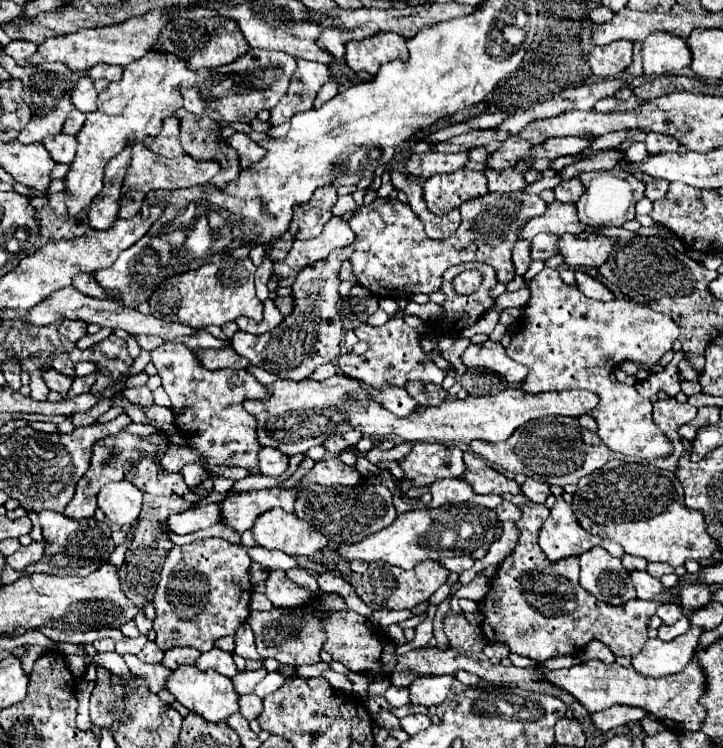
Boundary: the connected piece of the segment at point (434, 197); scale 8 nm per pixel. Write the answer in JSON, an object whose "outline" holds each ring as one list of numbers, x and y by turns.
{"outline":[[464,168,448,176,436,174,430,180,424,180,424,202,428,210,436,216,444,216,446,210,454,210,462,202,480,198,486,192,488,180,484,178,484,172]]}

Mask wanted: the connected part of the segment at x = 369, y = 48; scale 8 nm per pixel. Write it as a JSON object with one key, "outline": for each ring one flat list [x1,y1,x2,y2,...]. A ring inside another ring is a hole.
{"outline":[[378,32,376,36,370,36,370,38,364,38,364,40,352,40,346,44,346,54,344,54,344,60,346,64,354,70,354,72,368,72,368,74,376,74,378,68,384,64,384,62,392,62,396,58,406,58,408,56,408,48,406,48,406,40,402,36,396,36,392,32]]}

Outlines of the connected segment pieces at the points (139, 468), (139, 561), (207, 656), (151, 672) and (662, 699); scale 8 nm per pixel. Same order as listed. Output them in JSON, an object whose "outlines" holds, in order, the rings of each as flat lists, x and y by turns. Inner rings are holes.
{"outlines":[[[162,434,146,436,150,442,158,446,156,456,140,456,136,468,128,472,126,480,130,480,138,490,156,494,156,496,172,496,172,494,186,494,190,488,186,486,180,472,164,472,160,468,160,456,164,456,164,448,168,448,168,438]],[[172,496,172,498,170,498,170,504,166,504,166,506,154,506,154,504,152,504,152,506,142,508,142,514,140,514,140,520,138,520,138,530,136,530,136,534,134,534,134,540,132,540,128,552,126,552,126,560,124,560,124,564,122,564,120,572,118,572,118,576,120,576,120,586,122,586,124,596,128,596,128,600,130,600,132,604,138,604,138,614,134,616,134,622,136,622,136,626,138,626,138,630,140,630,142,636,146,636,148,630,152,628,152,620,146,618,144,606,152,600,154,590,156,590,156,584,158,584,160,568,162,568,162,564,164,564,164,560,166,560,166,554,168,554,170,548,174,546,174,544,168,540,168,536,164,534,162,526,166,524,168,516,178,514,178,512,182,512,182,510,188,510,188,508,192,508,192,506,194,506,194,502,186,502,186,500,182,500,182,496]],[[214,646,210,652,204,652,204,654,196,660,194,666,200,668,200,670,212,668,212,670,228,676,228,678,232,678,232,676,238,674,238,668,236,668,236,664,234,664,234,660,232,660,232,654,222,652,222,650,216,648,216,646]],[[124,654,122,658,124,658,124,662,128,664,128,668,132,672,136,672,142,678,146,678,146,684,148,684,150,692,158,694,162,688,166,688,166,680,172,674,172,670,164,668,162,664,144,664,134,654]],[[590,660,584,664,574,664,572,668,564,670,548,670,544,666,534,666,542,672,542,680,568,692,574,696,588,712,598,712,604,708,610,708,614,704,626,704,626,706,636,706,644,708,646,712,654,714,664,726,668,726,674,732,682,730,700,730,706,710,700,706,700,694,704,692,704,672,698,666,698,662,692,660,684,672,664,676,664,678,650,678,650,676,640,676,632,668,622,668,618,664,602,664,600,660]]]}

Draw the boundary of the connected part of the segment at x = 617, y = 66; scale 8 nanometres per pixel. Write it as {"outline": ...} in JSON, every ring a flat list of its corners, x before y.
{"outline":[[616,40,606,46,596,46,588,54,588,64,594,76,614,78,624,74,632,62,632,44,628,40]]}

